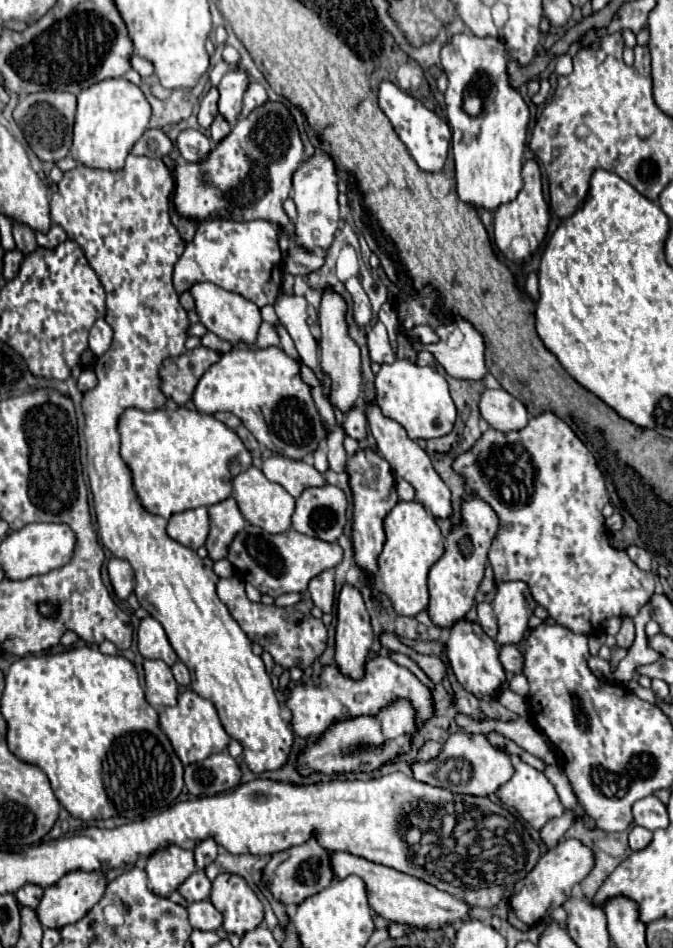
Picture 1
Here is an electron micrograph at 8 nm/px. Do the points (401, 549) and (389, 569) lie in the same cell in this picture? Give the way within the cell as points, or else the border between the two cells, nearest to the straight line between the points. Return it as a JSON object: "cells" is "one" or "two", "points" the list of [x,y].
{"cells":"one","points":[[407,559]]}

